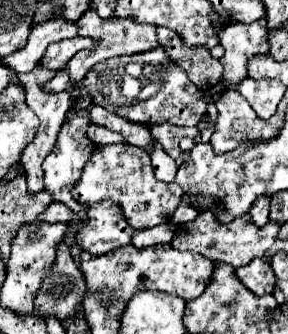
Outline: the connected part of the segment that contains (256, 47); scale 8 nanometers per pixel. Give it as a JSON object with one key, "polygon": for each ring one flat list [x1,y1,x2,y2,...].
{"polygon":[[265,17,255,23,231,23,219,31,219,43,225,47,225,57,221,59,225,75,221,83,239,83,247,77,247,61,255,55,269,55]]}

